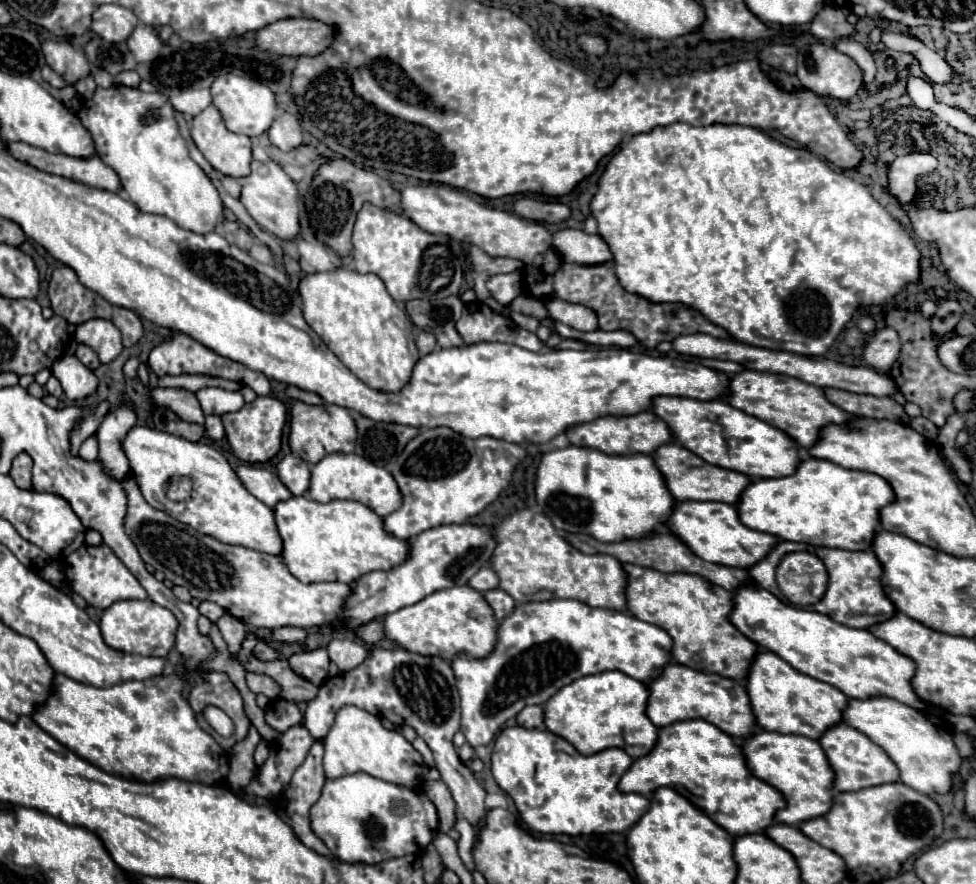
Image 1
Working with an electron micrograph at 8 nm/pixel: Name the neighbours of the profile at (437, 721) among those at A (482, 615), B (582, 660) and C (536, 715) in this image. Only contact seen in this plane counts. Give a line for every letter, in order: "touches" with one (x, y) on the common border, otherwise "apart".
A: touches (423, 654)
B: touches (457, 693)
C: apart

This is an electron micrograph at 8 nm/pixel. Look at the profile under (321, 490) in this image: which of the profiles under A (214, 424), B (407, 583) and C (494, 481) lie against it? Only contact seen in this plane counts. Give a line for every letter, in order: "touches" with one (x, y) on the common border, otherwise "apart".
A: apart
B: apart
C: touches (399, 491)

